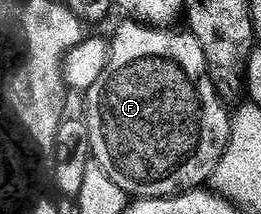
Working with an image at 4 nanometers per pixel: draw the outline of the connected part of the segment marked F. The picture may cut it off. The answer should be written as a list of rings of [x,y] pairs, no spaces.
[[[133,18],[123,19],[123,24],[119,26],[114,32],[114,40],[109,41],[110,45],[110,57],[108,58],[108,66],[104,66],[104,74],[100,74],[100,78],[96,78],[96,82],[91,86],[84,94],[84,100],[86,100],[86,113],[84,113],[84,119],[88,126],[88,134],[90,135],[90,150],[93,159],[98,163],[101,168],[108,174],[108,178],[112,178],[112,182],[116,182],[116,186],[120,186],[120,190],[124,190],[127,197],[130,198],[161,198],[163,196],[181,196],[183,192],[193,192],[201,189],[203,186],[209,185],[214,179],[214,171],[216,166],[220,166],[220,158],[224,158],[224,150],[228,146],[230,141],[230,118],[232,115],[231,109],[225,108],[223,97],[218,91],[218,86],[215,84],[213,77],[210,76],[210,66],[206,61],[206,55],[204,50],[200,46],[200,42],[196,42],[194,35],[189,30],[182,30],[182,32],[168,32],[172,30],[163,30],[158,26],[151,26],[146,22],[139,22]]]

